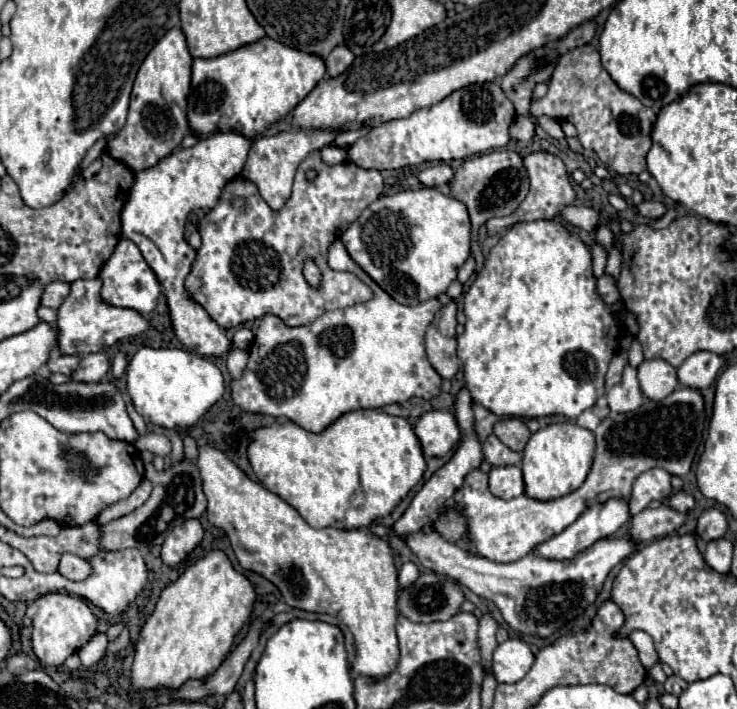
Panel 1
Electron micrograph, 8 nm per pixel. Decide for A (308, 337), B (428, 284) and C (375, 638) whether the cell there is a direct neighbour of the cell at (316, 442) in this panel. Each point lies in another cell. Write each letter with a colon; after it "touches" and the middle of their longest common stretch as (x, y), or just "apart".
A: touches (330, 424)
B: apart
C: touches (302, 516)

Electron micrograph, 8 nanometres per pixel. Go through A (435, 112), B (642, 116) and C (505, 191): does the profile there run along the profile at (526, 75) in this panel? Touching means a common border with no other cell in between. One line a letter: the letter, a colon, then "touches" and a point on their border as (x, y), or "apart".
A: touches (507, 97)
B: touches (554, 68)
C: apart

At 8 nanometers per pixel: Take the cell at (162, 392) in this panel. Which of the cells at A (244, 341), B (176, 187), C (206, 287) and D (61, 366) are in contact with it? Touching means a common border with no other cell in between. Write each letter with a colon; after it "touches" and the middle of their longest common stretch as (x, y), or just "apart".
A: apart
B: touches (196, 353)
C: apart
D: apart

